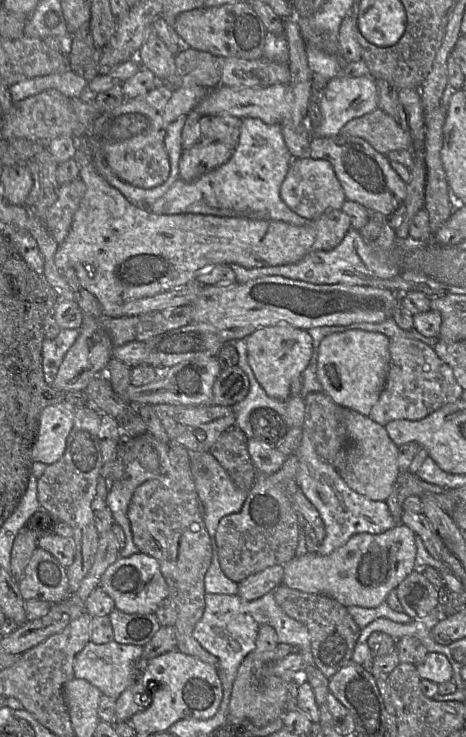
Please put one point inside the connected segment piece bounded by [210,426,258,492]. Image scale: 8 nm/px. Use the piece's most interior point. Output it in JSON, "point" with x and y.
{"point":[230,450]}

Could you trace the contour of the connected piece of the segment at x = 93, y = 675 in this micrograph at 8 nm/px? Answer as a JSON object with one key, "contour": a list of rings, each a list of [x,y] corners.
{"contour":[[[111,641],[104,644],[88,642],[75,656],[74,677],[87,680],[97,687],[102,695],[116,699],[129,685],[136,672],[136,662],[143,653],[139,645],[121,644]]]}

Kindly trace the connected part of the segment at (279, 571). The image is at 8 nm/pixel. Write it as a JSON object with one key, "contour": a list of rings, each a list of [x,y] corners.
{"contour":[[[283,565],[266,568],[239,583],[237,595],[245,601],[259,599],[281,584],[283,575]]]}

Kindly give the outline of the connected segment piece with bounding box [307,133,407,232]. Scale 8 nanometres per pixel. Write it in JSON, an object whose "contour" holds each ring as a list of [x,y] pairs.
{"contour":[[[343,133],[332,137],[311,136],[307,155],[328,161],[333,166],[346,198],[362,204],[368,210],[381,213],[385,224],[396,232],[406,211],[407,184],[392,169],[386,155],[376,151],[364,139]]]}

